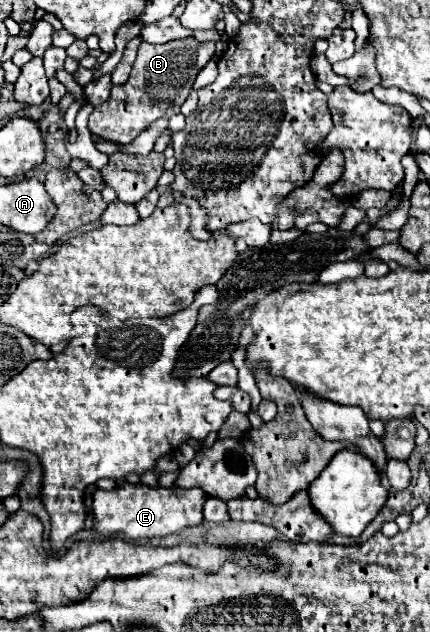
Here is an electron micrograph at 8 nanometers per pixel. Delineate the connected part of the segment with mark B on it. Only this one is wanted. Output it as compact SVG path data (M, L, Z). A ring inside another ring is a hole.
M196 38L172 40L168 44L140 44L130 78L124 84L114 84L110 98L94 108L88 128L104 140L128 144L154 120L162 118L170 106L182 106L188 98L198 72L214 56L214 42L198 42ZM180 82L180 84L174 84Z

